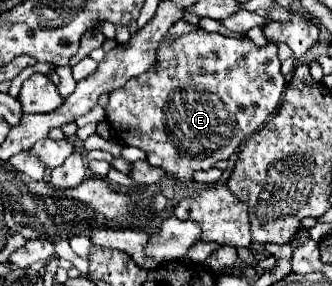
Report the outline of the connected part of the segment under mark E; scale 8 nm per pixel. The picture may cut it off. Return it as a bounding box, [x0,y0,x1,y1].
[106,28,286,186]

